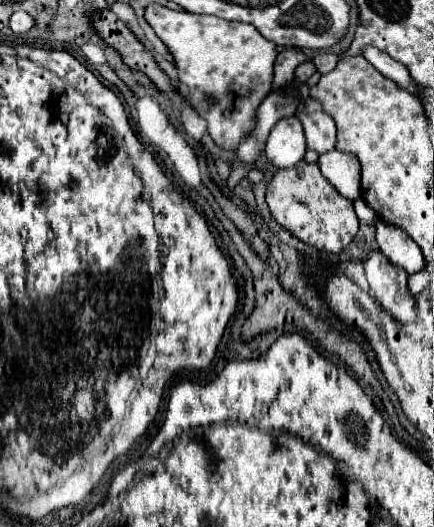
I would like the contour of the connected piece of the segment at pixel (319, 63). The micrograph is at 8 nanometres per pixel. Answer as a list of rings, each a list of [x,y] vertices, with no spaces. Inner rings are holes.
[[[331,52],[318,53],[313,60],[317,70],[321,75],[326,74],[333,70],[337,64],[338,56]]]

